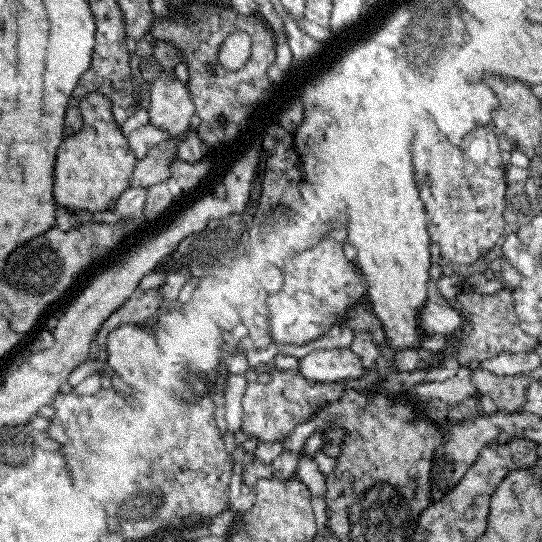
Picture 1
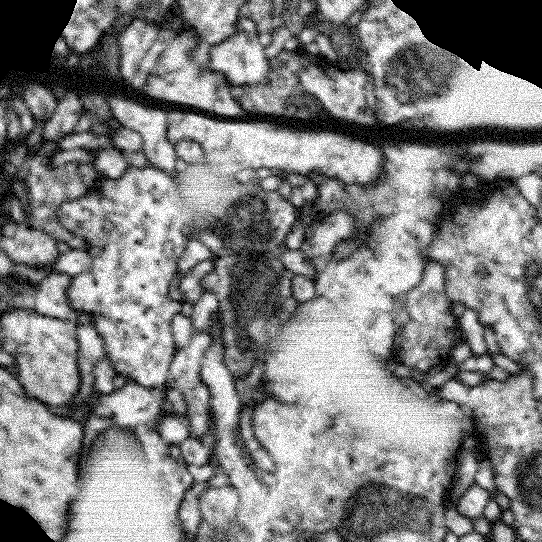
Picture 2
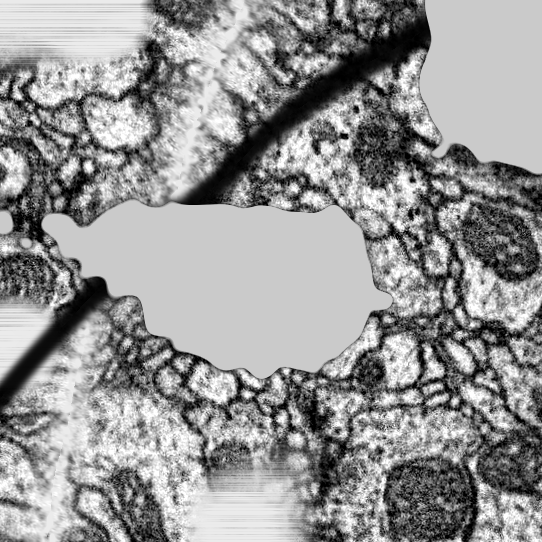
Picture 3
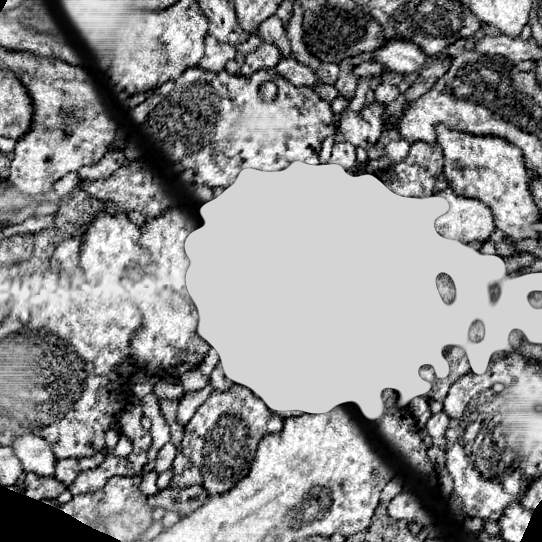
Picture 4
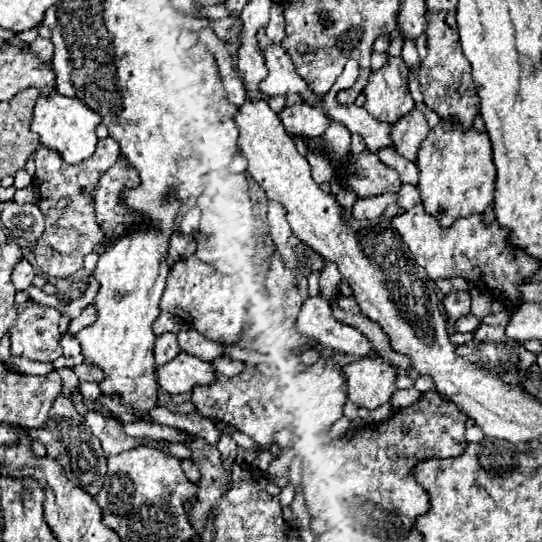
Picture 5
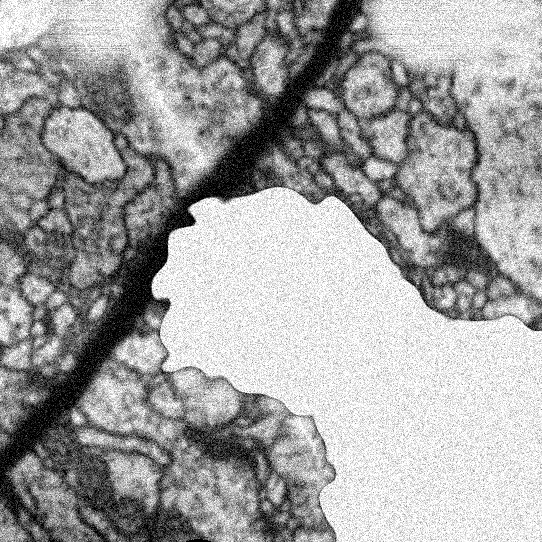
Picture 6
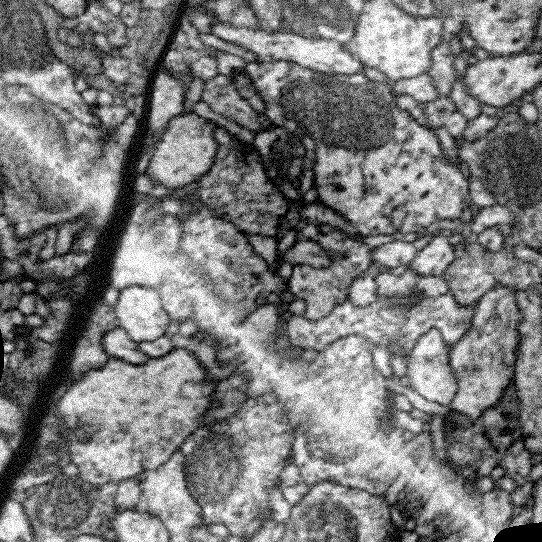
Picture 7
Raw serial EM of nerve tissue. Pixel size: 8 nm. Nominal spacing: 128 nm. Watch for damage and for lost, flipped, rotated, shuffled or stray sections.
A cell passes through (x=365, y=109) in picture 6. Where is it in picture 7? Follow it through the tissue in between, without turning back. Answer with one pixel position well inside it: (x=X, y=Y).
(x=499, y=82)

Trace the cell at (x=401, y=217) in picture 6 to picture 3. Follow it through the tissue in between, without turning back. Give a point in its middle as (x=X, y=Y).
(x=507, y=255)

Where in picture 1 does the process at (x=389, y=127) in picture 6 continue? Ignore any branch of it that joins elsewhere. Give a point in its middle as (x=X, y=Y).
(x=143, y=140)

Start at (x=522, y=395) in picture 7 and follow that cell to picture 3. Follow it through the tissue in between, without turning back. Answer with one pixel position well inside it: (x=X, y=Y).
(x=165, y=8)

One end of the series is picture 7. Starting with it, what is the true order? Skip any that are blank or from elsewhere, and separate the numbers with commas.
7, 4, 3, 2, 1, 5, 6

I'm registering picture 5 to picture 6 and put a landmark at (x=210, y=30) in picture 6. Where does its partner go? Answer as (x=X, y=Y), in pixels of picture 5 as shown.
(x=192, y=21)

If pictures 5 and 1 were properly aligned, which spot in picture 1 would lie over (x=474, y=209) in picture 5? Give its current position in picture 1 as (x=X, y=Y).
(x=80, y=227)

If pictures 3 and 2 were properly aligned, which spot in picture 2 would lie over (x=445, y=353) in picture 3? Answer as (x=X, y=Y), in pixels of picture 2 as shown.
(x=240, y=474)

